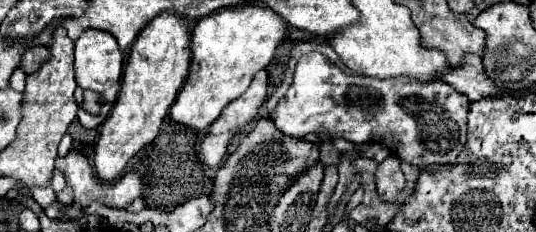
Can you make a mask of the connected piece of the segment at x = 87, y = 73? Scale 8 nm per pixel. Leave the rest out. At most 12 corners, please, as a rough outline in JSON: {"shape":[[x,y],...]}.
{"shape":[[100,29],[76,41],[76,81],[104,97],[100,115],[78,111],[94,129],[110,115],[122,75],[122,51]]}

